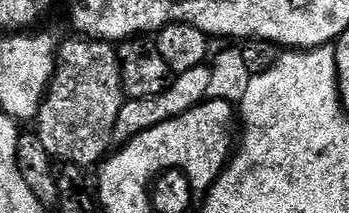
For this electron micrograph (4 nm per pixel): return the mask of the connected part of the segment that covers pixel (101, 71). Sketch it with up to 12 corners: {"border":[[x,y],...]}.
{"border":[[110,41],[58,46],[33,129],[95,167],[125,100]]}

